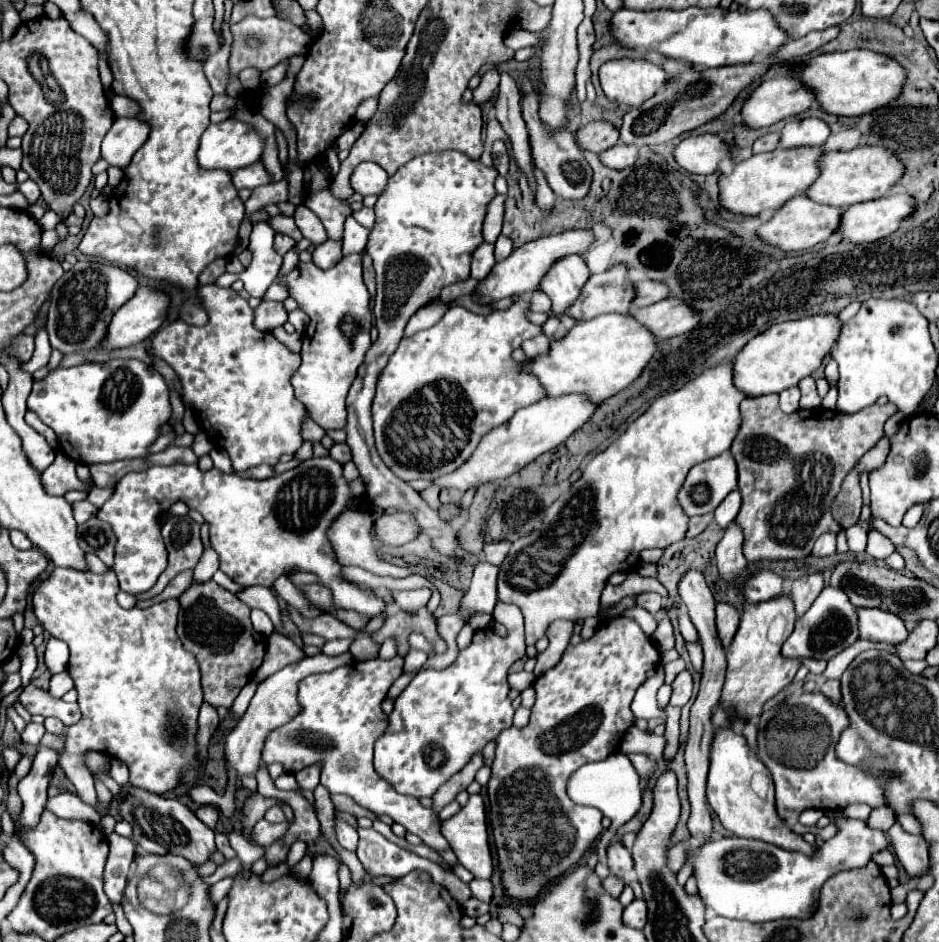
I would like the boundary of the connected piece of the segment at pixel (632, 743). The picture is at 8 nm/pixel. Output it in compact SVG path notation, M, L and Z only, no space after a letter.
M635 725L627 729L623 741L621 741L621 753L629 755L629 753L647 753L651 751L655 757L661 755L663 751L663 739L655 733L645 733L645 731L639 731Z

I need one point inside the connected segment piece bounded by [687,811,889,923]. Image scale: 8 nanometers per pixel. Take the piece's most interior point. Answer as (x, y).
(738, 878)

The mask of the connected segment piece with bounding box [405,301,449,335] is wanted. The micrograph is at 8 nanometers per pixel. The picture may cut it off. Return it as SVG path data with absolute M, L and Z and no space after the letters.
M433 301L431 305L421 307L421 309L409 319L409 323L407 323L407 327L405 327L405 335L411 335L413 331L421 331L421 329L427 329L427 327L433 327L433 325L445 315L447 309L449 309L449 305L443 303L443 301Z

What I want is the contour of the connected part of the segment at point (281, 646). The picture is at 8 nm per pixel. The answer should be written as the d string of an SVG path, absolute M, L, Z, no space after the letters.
M273 631L273 633L267 637L265 659L263 659L261 667L255 671L255 675L253 675L251 681L261 683L261 681L265 681L269 675L281 671L285 665L295 663L295 661L301 661L301 659L305 659L303 649L297 647L289 637Z

